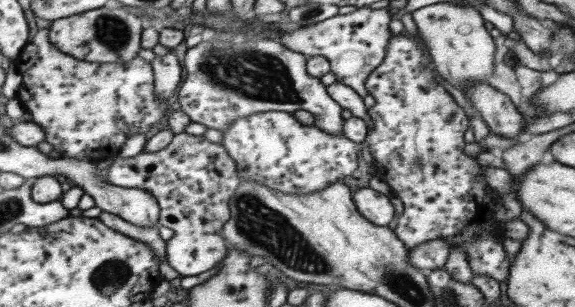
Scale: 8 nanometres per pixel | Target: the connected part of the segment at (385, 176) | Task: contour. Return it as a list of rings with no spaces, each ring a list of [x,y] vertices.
[[[404,30],[393,34],[384,53],[381,64],[367,75],[364,82],[364,87],[374,100],[373,106],[367,108],[371,128],[366,132],[364,140],[373,158],[374,176],[389,186],[392,196],[399,198],[403,206],[393,230],[395,236],[401,239],[407,250],[425,241],[445,240],[449,248],[455,246],[465,250],[472,273],[485,273],[497,282],[507,278],[510,262],[498,237],[502,226],[494,220],[498,198],[483,180],[483,168],[475,156],[463,152],[463,135],[468,128],[463,109],[433,78],[429,68],[429,52],[418,31],[414,37],[407,36]]]

